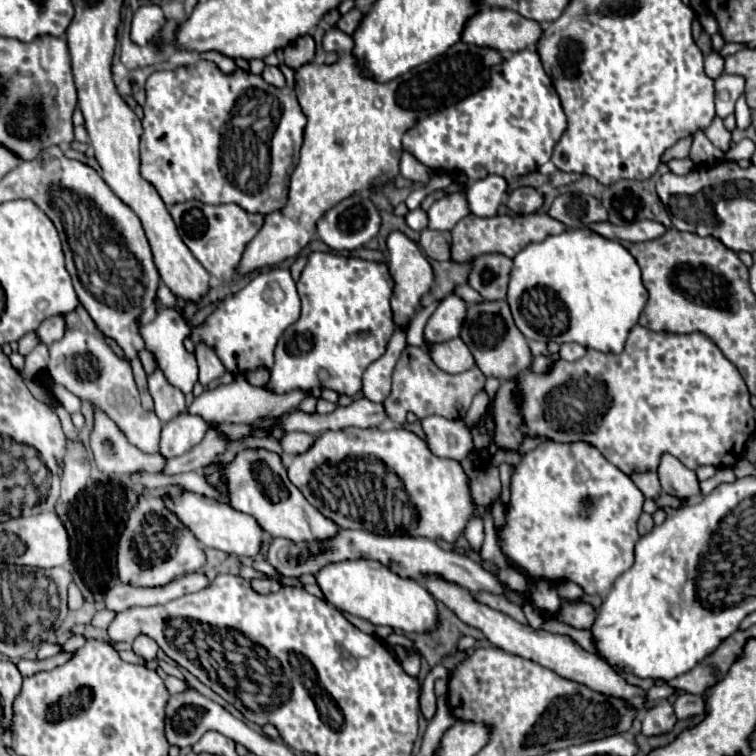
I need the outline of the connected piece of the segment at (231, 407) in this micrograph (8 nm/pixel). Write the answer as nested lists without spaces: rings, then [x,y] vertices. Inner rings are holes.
[[[238,376],[232,384],[218,386],[216,390],[204,390],[202,396],[194,398],[194,402],[188,408],[188,412],[202,416],[206,422],[242,422],[242,424],[254,424],[256,420],[262,420],[266,416],[280,416],[280,414],[292,410],[306,396],[308,396],[308,392],[302,392],[302,390],[294,390],[292,394],[272,394],[272,392],[268,392],[264,388],[250,386],[242,376]]]

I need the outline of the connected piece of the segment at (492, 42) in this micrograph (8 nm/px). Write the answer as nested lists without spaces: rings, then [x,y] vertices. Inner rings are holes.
[[[488,8],[474,14],[462,32],[462,42],[490,46],[500,52],[520,52],[536,46],[542,36],[542,26],[518,12],[504,8]]]

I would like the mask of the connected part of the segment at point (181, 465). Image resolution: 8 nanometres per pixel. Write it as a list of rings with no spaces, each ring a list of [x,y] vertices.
[[[210,424],[210,430],[206,432],[206,436],[200,442],[200,446],[196,446],[196,450],[190,450],[188,454],[184,454],[180,458],[166,460],[166,474],[200,470],[202,466],[210,464],[218,454],[230,450],[232,446],[234,448],[240,448],[242,446],[242,440],[230,440],[228,436],[224,436],[220,432],[220,428],[216,428],[214,424]]]

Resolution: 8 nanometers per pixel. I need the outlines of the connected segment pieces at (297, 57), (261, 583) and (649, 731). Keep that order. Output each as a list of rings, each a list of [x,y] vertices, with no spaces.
[[[300,36],[296,42],[292,42],[290,46],[286,46],[284,56],[286,56],[286,64],[294,70],[298,70],[302,64],[308,64],[314,60],[314,38],[312,36]]]
[[[252,580],[250,582],[252,584],[252,588],[258,592],[258,594],[270,594],[270,592],[276,592],[278,588],[280,588],[280,584],[278,582],[274,582],[274,580]]]
[[[658,700],[654,706],[646,708],[642,714],[642,732],[646,736],[656,736],[672,730],[676,724],[676,714],[668,700]]]

